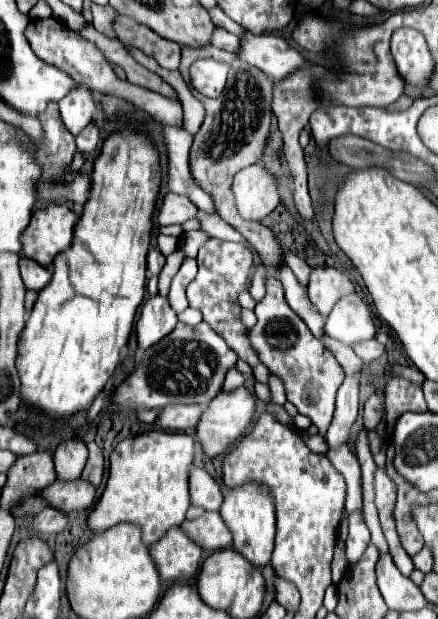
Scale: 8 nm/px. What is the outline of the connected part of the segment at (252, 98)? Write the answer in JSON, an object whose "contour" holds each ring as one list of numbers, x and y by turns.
{"contour":[[232,53,232,73,228,75,228,83,224,93,218,99,208,99,198,93,206,109,206,117,198,133,194,135,194,143,190,149,190,171,194,181,210,193,216,213,234,229,242,233,242,237,250,243,250,247,260,255,262,263,268,269,268,277,276,277,278,267,284,263,284,251,278,239,272,235,268,227,258,221,242,221,234,207,234,197,230,191,232,177,236,171,254,165,264,149,264,139,270,131,270,103,272,103,272,79,268,79,260,69,254,69,246,63,240,63]]}

